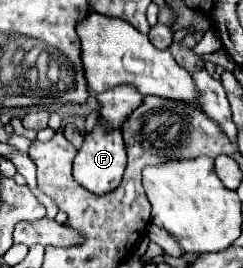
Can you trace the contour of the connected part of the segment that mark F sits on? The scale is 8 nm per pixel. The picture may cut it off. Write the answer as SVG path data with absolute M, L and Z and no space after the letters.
M96 125L94 131L84 137L84 145L74 159L74 179L84 189L96 195L104 195L114 191L116 185L122 183L124 169L126 169L126 147L124 147L122 133L112 133L112 137L108 137L108 133L104 133L104 129Z

